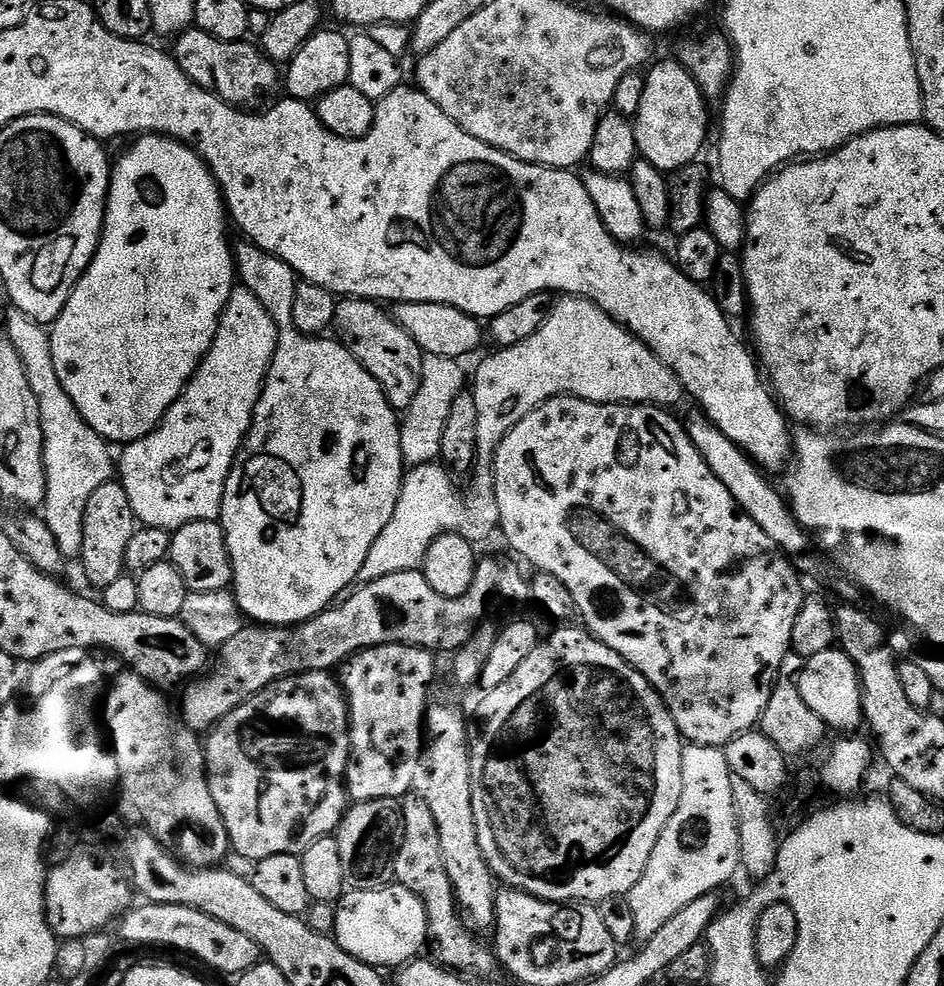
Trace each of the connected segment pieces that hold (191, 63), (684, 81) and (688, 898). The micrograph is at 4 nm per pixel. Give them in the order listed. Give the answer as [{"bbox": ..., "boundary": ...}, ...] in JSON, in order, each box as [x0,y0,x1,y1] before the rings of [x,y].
[{"bbox":[174,27,278,106],"boundary":[[[191,27],[175,37],[174,58],[178,66],[193,82],[221,96],[233,106],[256,106],[263,96],[278,88],[278,68],[255,43],[229,42],[206,34],[198,27]]]},{"bbox":[634,60,709,174],"boundary":[[[658,60],[647,69],[642,106],[638,106],[638,114],[634,118],[636,150],[655,168],[671,174],[693,163],[699,157],[696,155],[703,150],[704,139],[708,136],[709,105],[702,90],[698,88],[698,82],[694,82],[694,78],[680,65],[679,60]]]},{"bbox":[627,743,741,944],"boundary":[[[687,743],[682,754],[682,793],[678,800],[678,809],[663,828],[650,854],[642,878],[628,891],[627,899],[634,915],[635,934],[633,939],[640,944],[649,941],[662,930],[666,923],[674,918],[678,911],[694,902],[695,898],[707,893],[719,891],[720,886],[730,881],[741,869],[740,832],[737,810],[732,794],[732,772],[723,749],[698,746]]]}]

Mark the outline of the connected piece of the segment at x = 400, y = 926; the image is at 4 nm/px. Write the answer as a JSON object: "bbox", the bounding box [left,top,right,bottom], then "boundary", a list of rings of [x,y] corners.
{"bbox":[334,882,429,970],"boundary":[[[393,882],[378,890],[345,891],[335,905],[334,911],[336,911],[334,939],[337,946],[346,950],[346,954],[366,962],[371,968],[399,970],[405,964],[417,959],[423,953],[420,951],[429,943],[426,906],[422,902],[422,898],[418,898],[418,894],[406,890],[406,886],[401,884]]]}

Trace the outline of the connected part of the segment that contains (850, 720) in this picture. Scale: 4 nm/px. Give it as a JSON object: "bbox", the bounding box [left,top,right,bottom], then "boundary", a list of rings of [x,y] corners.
{"bbox":[799,646,865,734],"boundary":[[[833,646],[822,650],[822,654],[807,657],[799,681],[802,702],[806,702],[806,706],[810,706],[810,710],[814,710],[814,714],[818,714],[833,733],[852,734],[859,724],[865,723],[860,675],[854,662],[850,662],[848,655],[839,647]]]}

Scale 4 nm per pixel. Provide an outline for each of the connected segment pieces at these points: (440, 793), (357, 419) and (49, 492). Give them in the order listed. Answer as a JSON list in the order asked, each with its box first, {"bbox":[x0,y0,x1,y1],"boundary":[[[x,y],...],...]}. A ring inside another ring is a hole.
[{"bbox":[414,703,498,933],"boundary":[[[433,703],[426,713],[426,740],[424,751],[420,754],[420,765],[414,774],[415,795],[430,806],[434,813],[434,822],[438,822],[438,839],[442,841],[442,862],[446,862],[446,874],[450,874],[450,882],[454,886],[457,905],[467,923],[477,933],[491,929],[496,922],[496,893],[498,881],[492,875],[488,860],[482,854],[482,846],[478,846],[478,826],[474,822],[474,806],[472,805],[472,783],[470,782],[470,724],[456,708],[448,704]]]},{"bbox":[219,242,406,626],"boundary":[[[251,242],[243,243],[235,245],[234,248],[239,283],[247,286],[250,294],[254,294],[254,298],[258,298],[258,302],[266,306],[270,318],[274,318],[277,328],[280,329],[280,343],[272,364],[268,367],[268,378],[256,403],[248,435],[245,436],[240,451],[236,453],[236,461],[232,463],[222,498],[219,522],[226,534],[226,546],[232,559],[234,595],[243,615],[260,626],[291,626],[306,622],[319,612],[323,612],[325,608],[331,608],[356,584],[356,575],[358,570],[362,570],[362,562],[366,562],[366,554],[370,554],[370,546],[374,546],[374,538],[378,538],[378,534],[386,530],[386,522],[390,522],[394,506],[398,506],[400,488],[404,485],[406,475],[400,437],[401,417],[396,409],[390,406],[379,382],[366,370],[366,366],[362,366],[362,362],[358,362],[358,358],[354,358],[354,354],[350,354],[348,348],[339,342],[323,344],[323,339],[303,336],[298,329],[289,326],[294,314],[294,294],[298,283],[296,271],[286,262],[282,262],[282,258],[256,247]]]},{"bbox":[6,310,113,558],"boundary":[[[12,310],[9,313],[6,338],[14,342],[14,348],[18,354],[22,354],[30,386],[38,398],[38,414],[42,418],[46,470],[42,518],[46,526],[50,526],[50,534],[54,534],[58,541],[58,550],[62,550],[65,558],[76,558],[82,550],[84,511],[90,502],[90,494],[94,494],[94,490],[98,490],[98,486],[107,480],[113,479],[113,449],[109,441],[99,436],[82,418],[82,414],[78,414],[78,406],[74,406],[74,402],[70,402],[70,394],[62,390],[62,382],[58,382],[58,370],[54,370],[52,337],[45,325],[37,324],[21,312]]]}]

